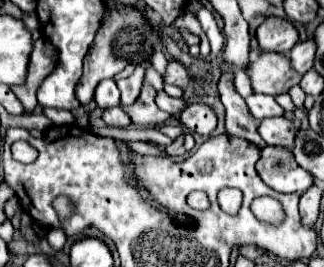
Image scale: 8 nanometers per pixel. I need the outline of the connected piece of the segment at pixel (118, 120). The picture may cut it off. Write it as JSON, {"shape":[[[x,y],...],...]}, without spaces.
{"shape":[[[120,107],[104,109],[102,119],[106,121],[106,125],[112,125],[112,127],[128,127],[130,125],[130,117]]]}

